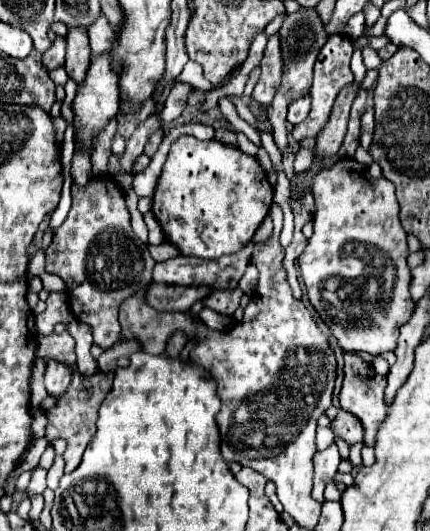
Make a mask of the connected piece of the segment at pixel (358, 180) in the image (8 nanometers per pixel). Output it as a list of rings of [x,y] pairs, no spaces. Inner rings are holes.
[[[341,159],[333,167],[319,171],[313,179],[315,215],[313,237],[299,257],[299,269],[307,285],[311,305],[327,323],[343,351],[367,351],[377,357],[383,351],[395,351],[399,327],[413,315],[413,301],[409,297],[411,269],[407,267],[407,233],[399,223],[399,203],[395,187],[385,177],[373,179],[365,165],[353,159]],[[349,295],[359,295],[351,303]]]

